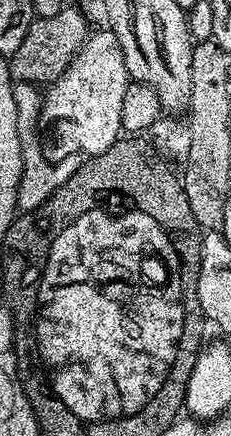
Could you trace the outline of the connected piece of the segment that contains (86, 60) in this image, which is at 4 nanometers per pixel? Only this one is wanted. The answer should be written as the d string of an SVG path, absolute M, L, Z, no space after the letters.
M110 28L103 29L91 33L63 75L45 89L41 101L41 121L60 126L68 134L68 150L72 154L101 154L119 141L122 134L122 99L130 79L118 38Z

